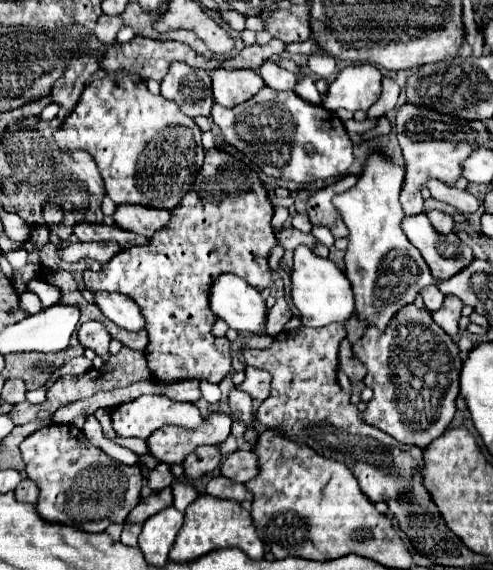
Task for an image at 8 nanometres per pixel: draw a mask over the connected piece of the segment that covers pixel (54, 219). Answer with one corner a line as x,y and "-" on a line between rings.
46,205
46,209
44,209
42,215
44,215
44,221
50,223
50,225
62,223
62,219
64,219
64,211
58,209
58,207
54,207
54,205

